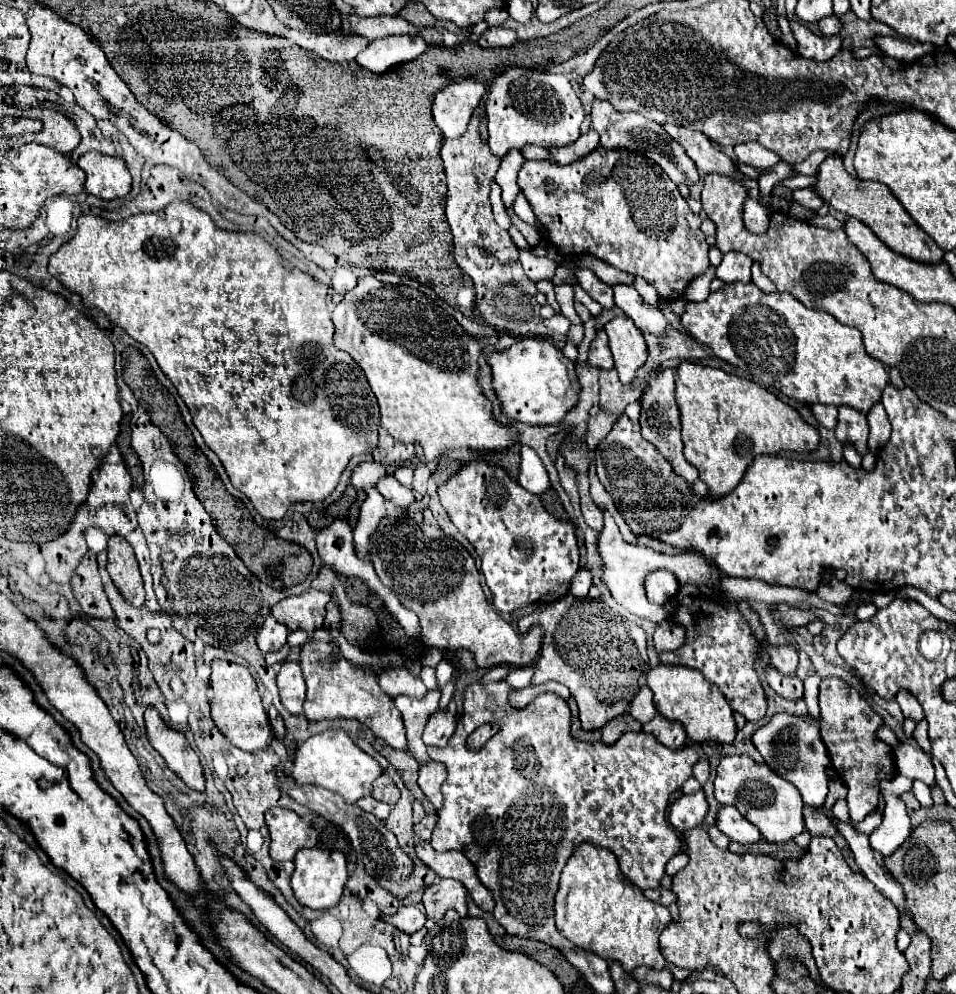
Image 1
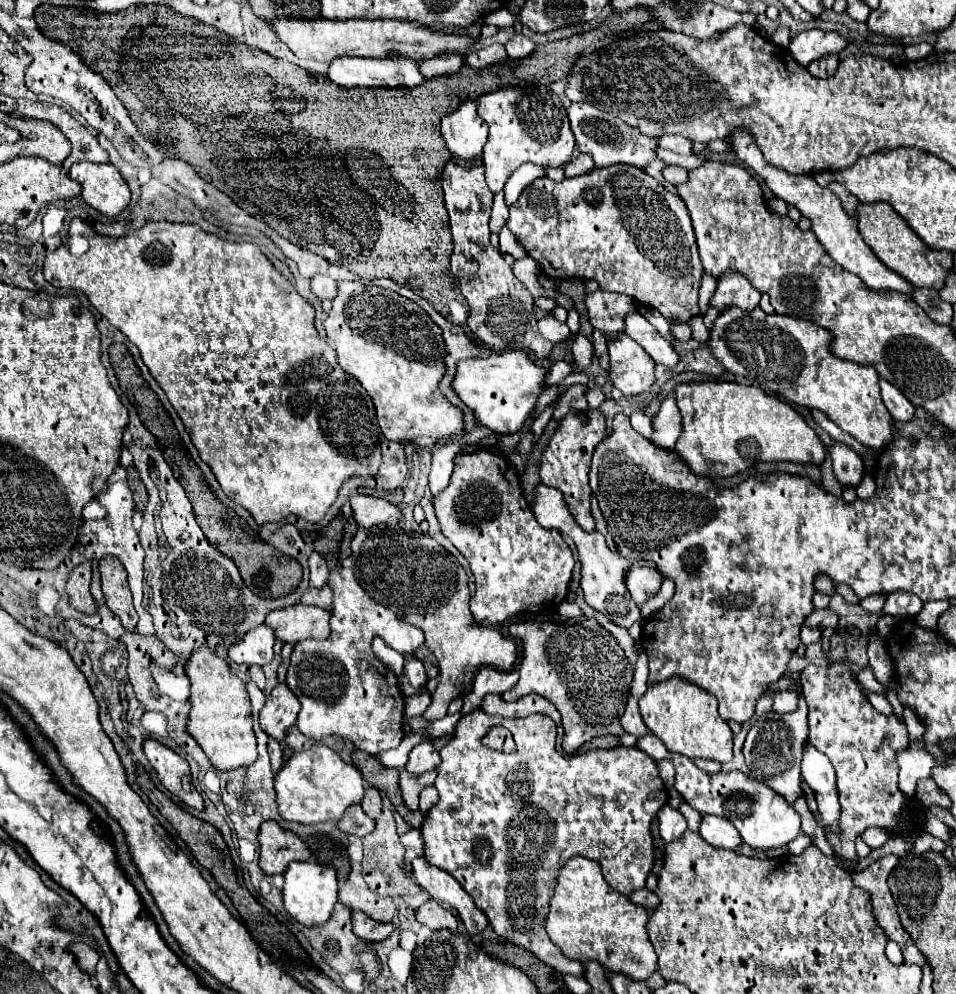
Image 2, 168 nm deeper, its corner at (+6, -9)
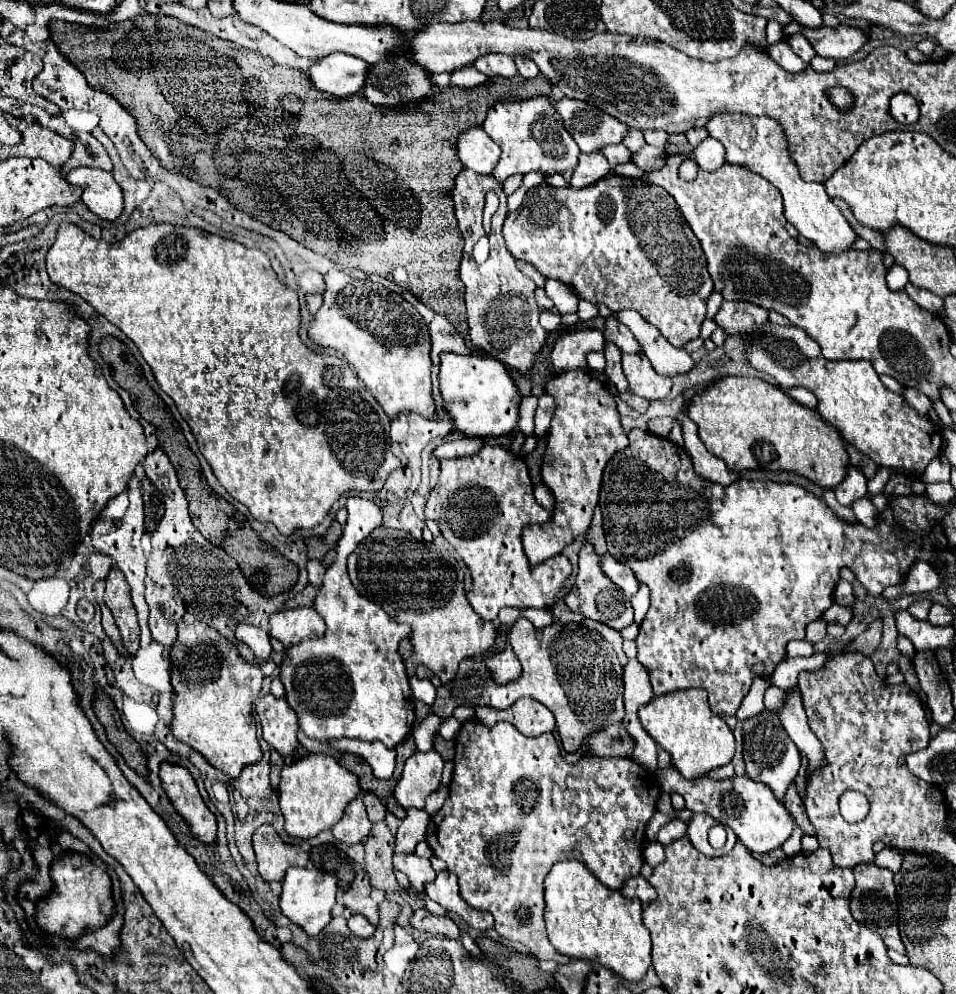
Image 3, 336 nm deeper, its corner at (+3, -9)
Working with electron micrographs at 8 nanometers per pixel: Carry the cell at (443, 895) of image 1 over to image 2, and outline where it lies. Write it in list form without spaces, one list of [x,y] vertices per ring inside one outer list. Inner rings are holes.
[[[427,900],[423,906],[417,908],[417,920],[433,930],[439,928],[447,928],[451,932],[457,930],[457,918],[449,910],[443,910],[435,900]]]

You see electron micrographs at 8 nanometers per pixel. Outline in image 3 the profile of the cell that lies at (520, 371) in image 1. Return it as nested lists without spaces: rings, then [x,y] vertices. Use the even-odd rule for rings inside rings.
[[[440,356],[440,392],[448,414],[454,418],[456,430],[466,436],[504,436],[518,428],[522,396],[518,386],[502,362],[488,356]]]

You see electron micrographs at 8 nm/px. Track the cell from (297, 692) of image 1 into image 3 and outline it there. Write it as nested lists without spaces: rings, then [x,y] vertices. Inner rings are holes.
[[[266,694],[256,702],[256,712],[262,724],[264,740],[284,758],[290,758],[298,746],[298,716],[294,714],[286,698],[274,698],[272,694]]]

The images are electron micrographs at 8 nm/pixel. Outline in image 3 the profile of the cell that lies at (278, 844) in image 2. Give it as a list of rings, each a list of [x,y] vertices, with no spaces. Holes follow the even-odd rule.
[[[260,826],[254,832],[254,852],[258,872],[266,882],[282,880],[290,866],[306,866],[308,854],[298,844],[284,842],[272,826]]]

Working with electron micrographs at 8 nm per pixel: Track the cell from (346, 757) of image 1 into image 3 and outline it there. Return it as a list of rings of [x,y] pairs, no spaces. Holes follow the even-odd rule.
[[[308,754],[300,760],[296,760],[290,766],[284,766],[282,780],[278,788],[280,808],[284,814],[284,828],[290,836],[298,838],[312,838],[320,834],[322,830],[332,828],[344,814],[344,808],[358,798],[360,786],[358,778],[350,774],[344,766],[338,764],[334,756],[328,754]]]

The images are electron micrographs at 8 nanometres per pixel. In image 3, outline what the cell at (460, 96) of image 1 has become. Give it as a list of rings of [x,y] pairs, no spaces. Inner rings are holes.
[[[472,126],[458,136],[458,158],[464,168],[478,174],[492,174],[492,168],[500,158],[500,148],[482,128]]]

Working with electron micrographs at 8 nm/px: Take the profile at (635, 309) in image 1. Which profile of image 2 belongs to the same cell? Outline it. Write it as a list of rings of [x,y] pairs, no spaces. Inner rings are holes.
[[[635,310],[627,314],[627,328],[625,334],[633,338],[657,364],[663,366],[675,366],[679,362],[679,356],[675,348]]]

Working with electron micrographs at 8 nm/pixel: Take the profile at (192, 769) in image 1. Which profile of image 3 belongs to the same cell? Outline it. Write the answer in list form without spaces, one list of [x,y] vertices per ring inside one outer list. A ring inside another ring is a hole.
[[[162,762],[160,780],[178,814],[182,814],[182,818],[190,824],[192,834],[206,844],[216,842],[216,816],[204,804],[188,768]]]

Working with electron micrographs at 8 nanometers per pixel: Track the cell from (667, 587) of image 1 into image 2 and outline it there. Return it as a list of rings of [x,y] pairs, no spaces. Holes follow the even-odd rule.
[[[633,562],[629,566],[627,576],[625,576],[627,590],[633,598],[633,602],[637,602],[637,604],[643,604],[647,598],[651,598],[659,590],[661,582],[663,582],[663,578],[655,568],[639,566],[637,562]]]

